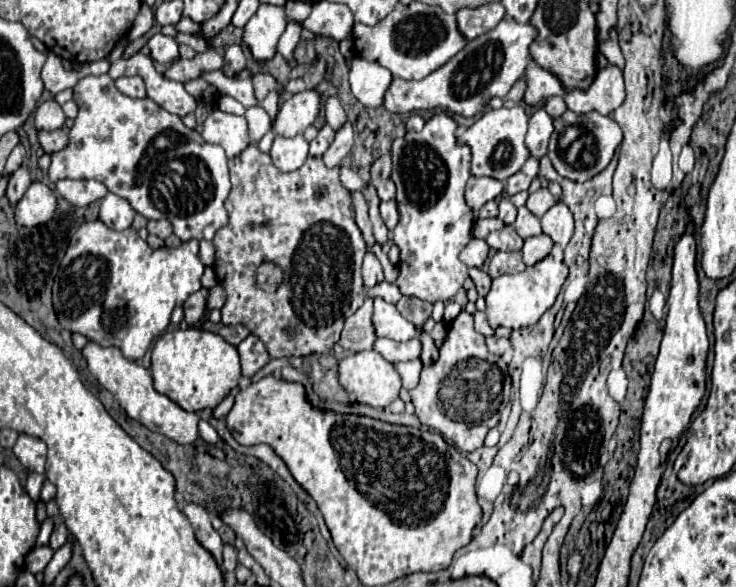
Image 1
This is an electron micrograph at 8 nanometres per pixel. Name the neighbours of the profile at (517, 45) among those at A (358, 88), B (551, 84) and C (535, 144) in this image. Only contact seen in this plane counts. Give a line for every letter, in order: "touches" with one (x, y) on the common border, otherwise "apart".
A: touches (386, 91)
B: touches (525, 69)
C: apart

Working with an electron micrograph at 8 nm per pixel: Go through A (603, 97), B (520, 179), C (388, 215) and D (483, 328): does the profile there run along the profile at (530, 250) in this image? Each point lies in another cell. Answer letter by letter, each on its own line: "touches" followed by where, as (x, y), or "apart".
A: apart
B: apart
C: apart
D: apart

